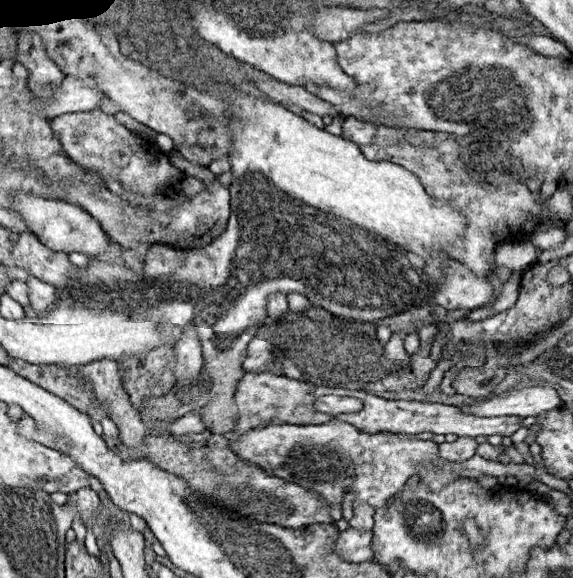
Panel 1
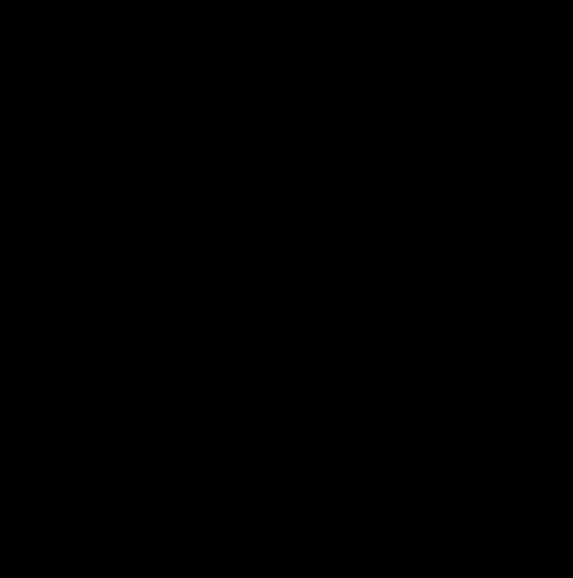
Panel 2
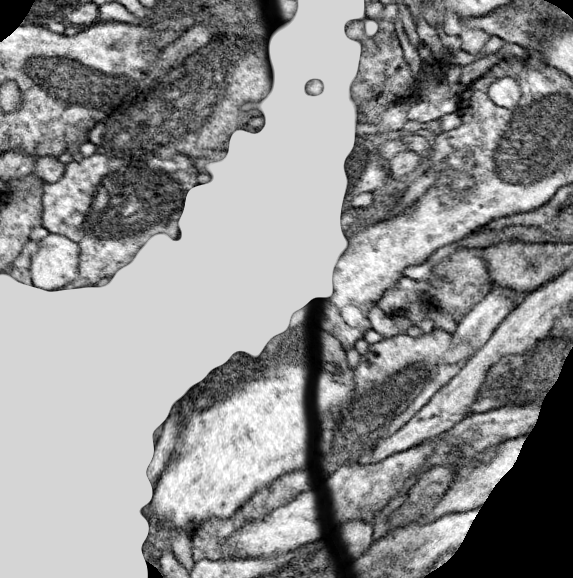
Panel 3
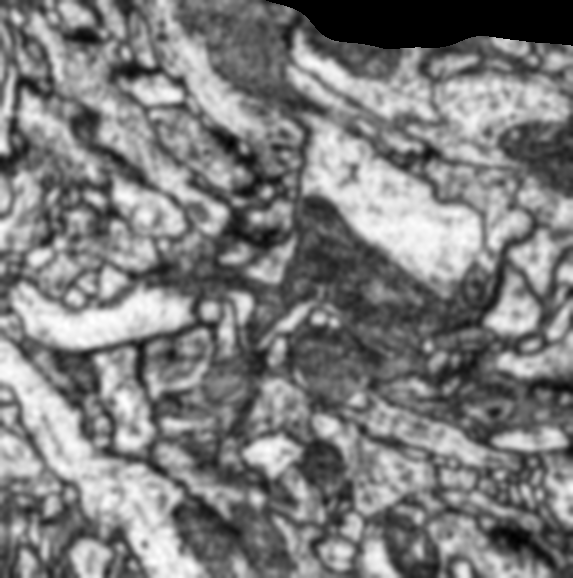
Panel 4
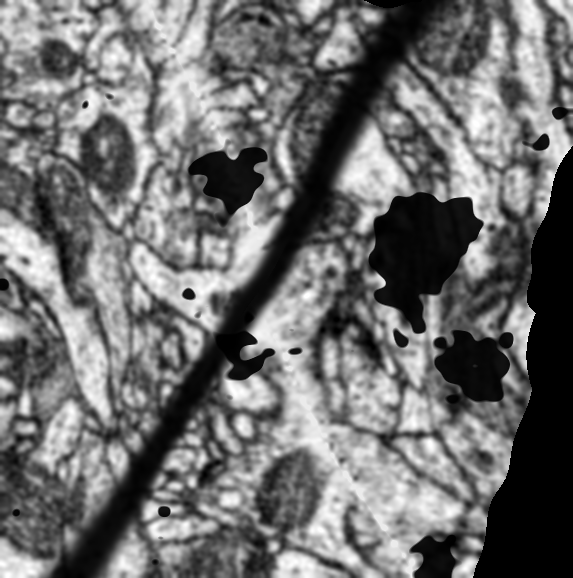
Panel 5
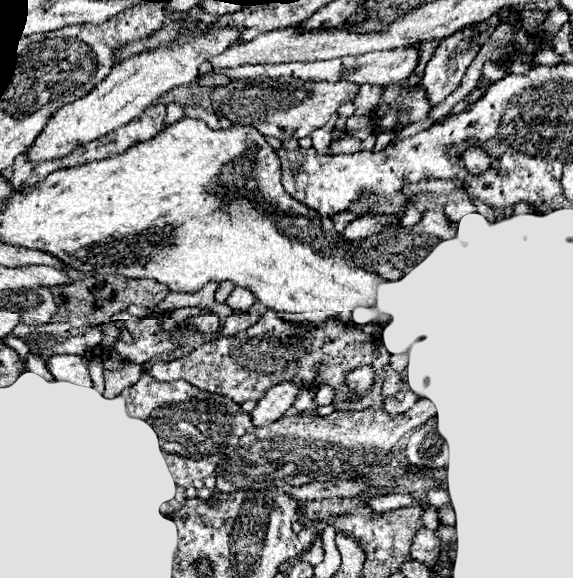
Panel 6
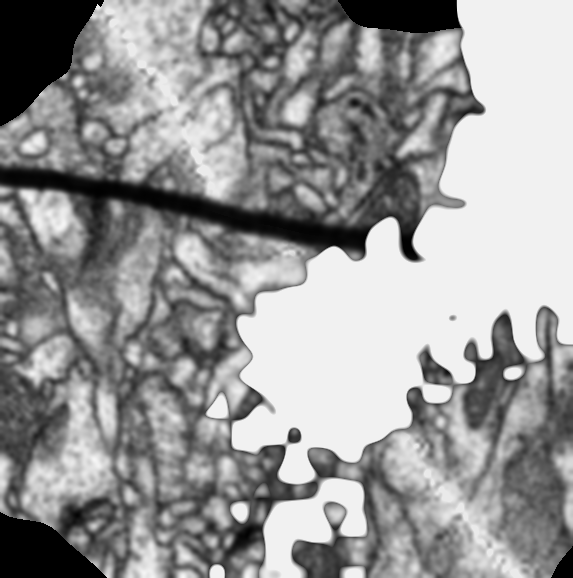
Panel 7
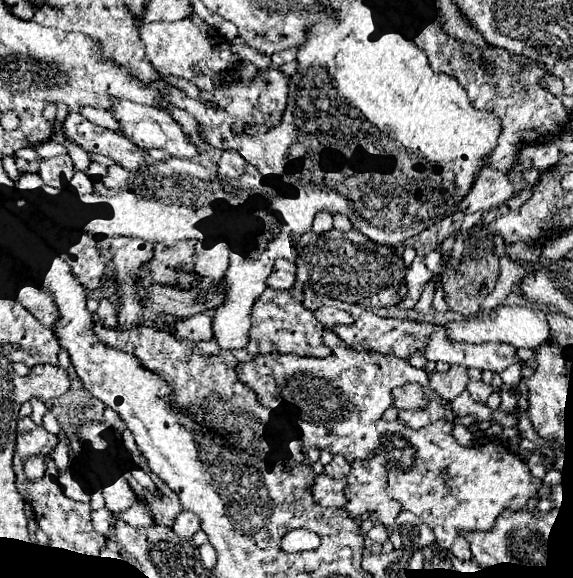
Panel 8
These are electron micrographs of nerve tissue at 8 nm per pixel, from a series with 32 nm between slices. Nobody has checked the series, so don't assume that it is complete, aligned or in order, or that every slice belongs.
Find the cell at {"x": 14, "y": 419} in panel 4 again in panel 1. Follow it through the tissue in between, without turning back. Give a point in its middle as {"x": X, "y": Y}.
{"x": 28, "y": 427}

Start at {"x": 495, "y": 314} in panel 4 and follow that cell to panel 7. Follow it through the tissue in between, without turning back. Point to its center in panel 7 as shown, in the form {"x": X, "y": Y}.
{"x": 423, "y": 139}

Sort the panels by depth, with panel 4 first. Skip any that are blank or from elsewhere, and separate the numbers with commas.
4, 1, 8, 5, 7, 3, 6

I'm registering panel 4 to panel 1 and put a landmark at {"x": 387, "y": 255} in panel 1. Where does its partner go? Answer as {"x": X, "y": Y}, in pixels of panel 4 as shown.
{"x": 424, "y": 307}

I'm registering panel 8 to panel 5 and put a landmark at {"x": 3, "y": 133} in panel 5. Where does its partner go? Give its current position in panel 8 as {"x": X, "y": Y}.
{"x": 305, "y": 502}

